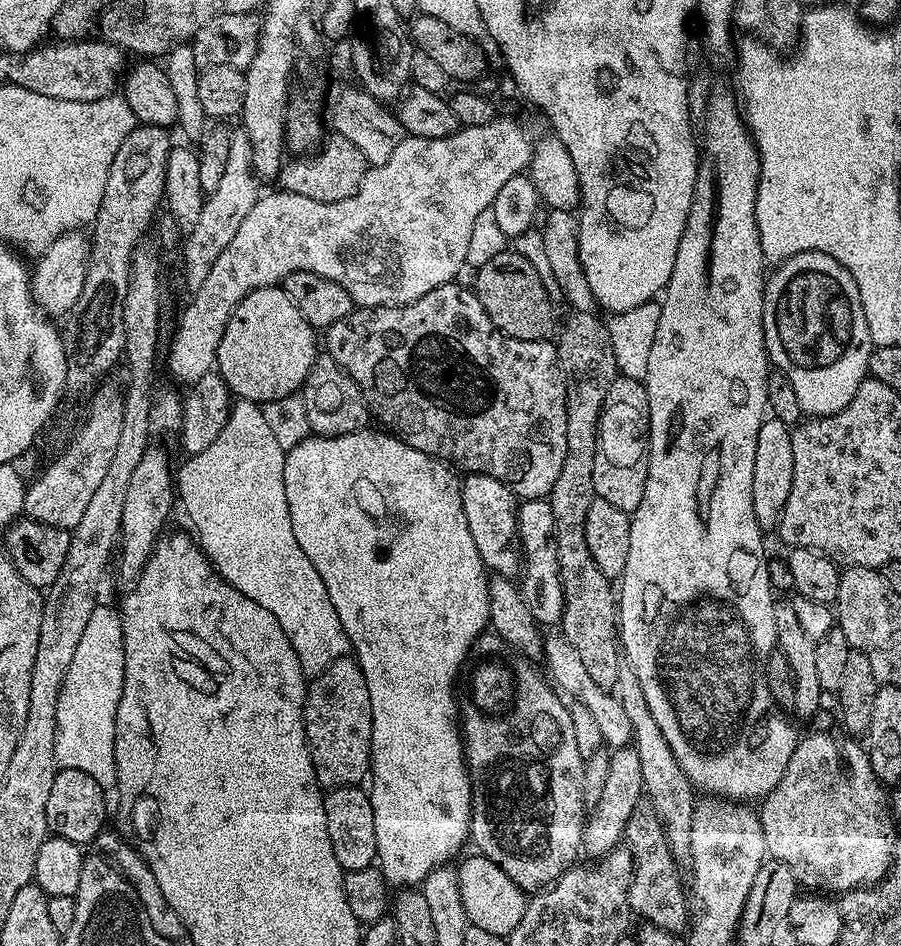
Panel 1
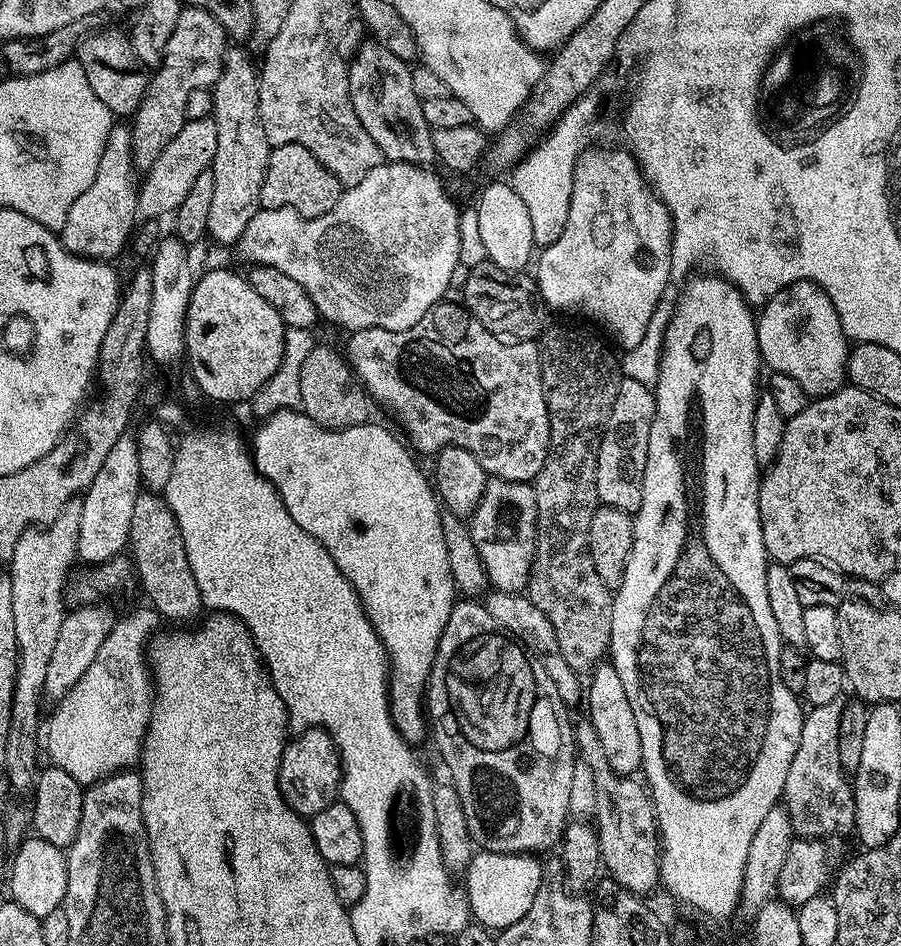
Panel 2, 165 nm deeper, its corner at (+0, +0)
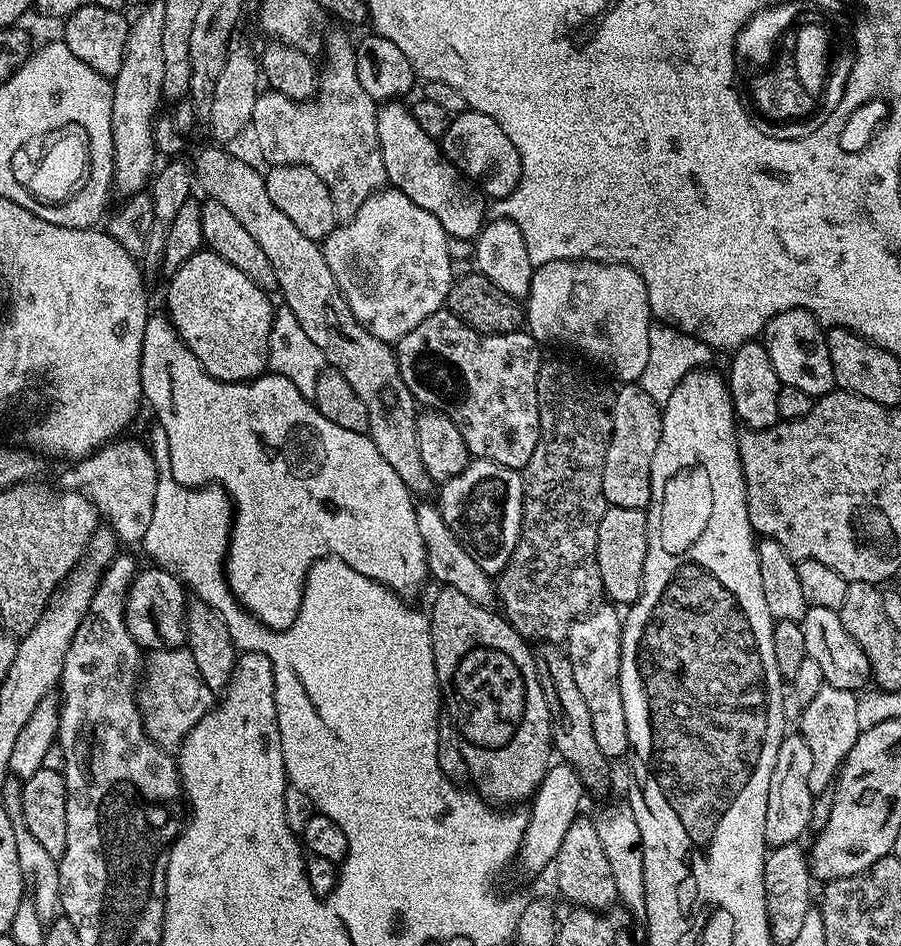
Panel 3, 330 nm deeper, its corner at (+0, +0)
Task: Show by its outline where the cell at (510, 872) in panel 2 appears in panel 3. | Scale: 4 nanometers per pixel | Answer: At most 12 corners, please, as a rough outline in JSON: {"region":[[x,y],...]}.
{"region":[[571,765],[549,767],[531,797],[518,864],[551,865],[581,815],[584,783]]}

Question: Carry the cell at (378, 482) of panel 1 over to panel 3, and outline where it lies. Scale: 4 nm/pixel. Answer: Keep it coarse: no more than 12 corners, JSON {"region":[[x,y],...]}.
{"region":[[167,315],[140,390],[172,477],[232,502],[224,577],[429,579],[413,493],[290,378],[223,384]]}

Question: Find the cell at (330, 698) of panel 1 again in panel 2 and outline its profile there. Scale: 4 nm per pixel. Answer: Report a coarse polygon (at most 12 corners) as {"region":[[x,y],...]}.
{"region":[[325,728],[285,743],[280,797],[311,818],[337,803],[340,752]]}

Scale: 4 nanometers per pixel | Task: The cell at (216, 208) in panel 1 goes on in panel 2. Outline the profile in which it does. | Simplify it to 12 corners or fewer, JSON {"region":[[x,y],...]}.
{"region":[[232,46],[211,89],[218,150],[208,236],[259,212],[270,145],[257,65]]}

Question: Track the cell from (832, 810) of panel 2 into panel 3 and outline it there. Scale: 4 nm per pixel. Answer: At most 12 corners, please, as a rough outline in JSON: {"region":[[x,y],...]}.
{"region":[[824,684],[803,705],[799,735],[810,790],[831,785],[858,738],[857,693]]}

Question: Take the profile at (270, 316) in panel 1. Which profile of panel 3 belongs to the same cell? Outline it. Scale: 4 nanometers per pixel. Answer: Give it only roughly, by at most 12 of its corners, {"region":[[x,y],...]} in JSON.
{"region":[[194,253],[167,315],[223,384],[265,375],[274,307],[238,266]]}

